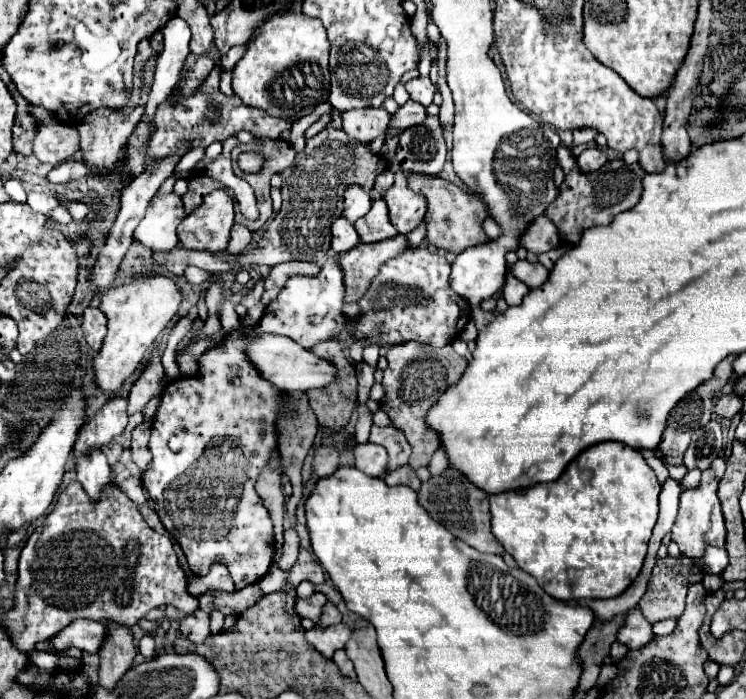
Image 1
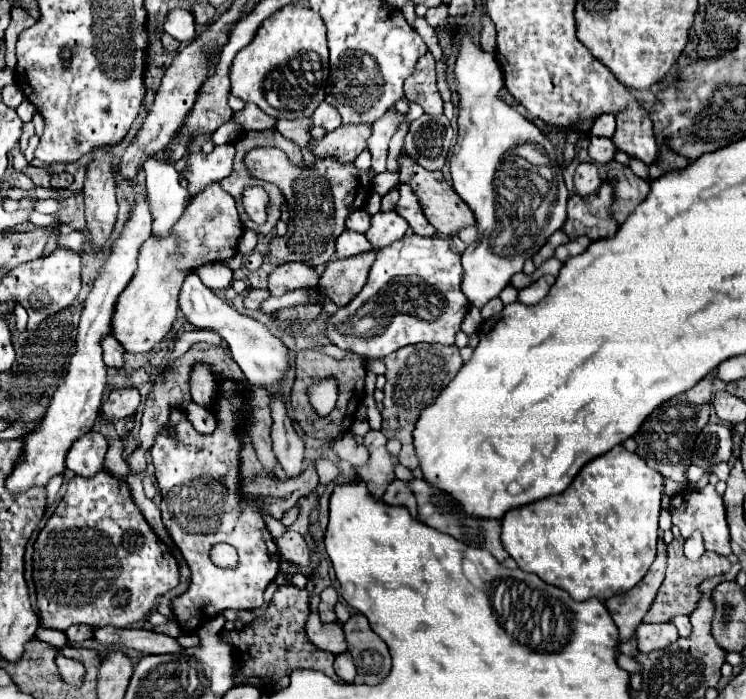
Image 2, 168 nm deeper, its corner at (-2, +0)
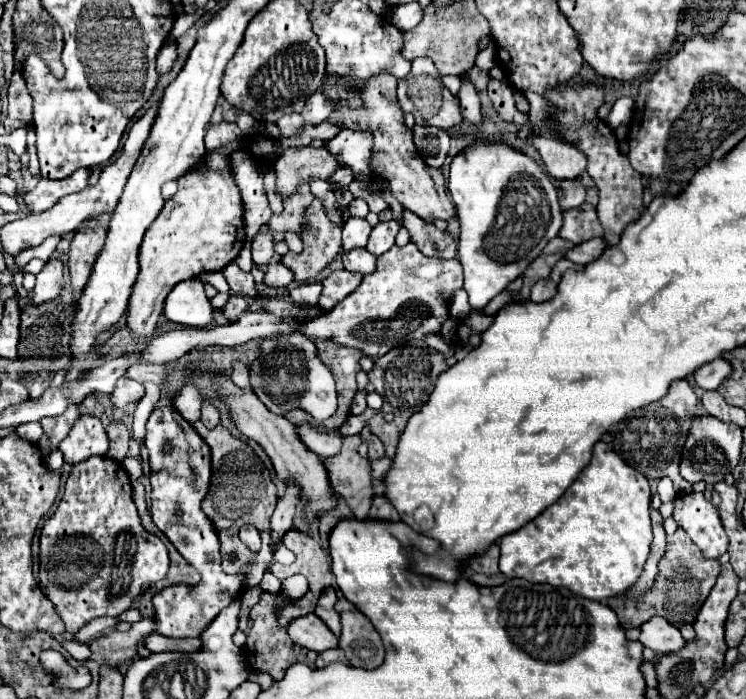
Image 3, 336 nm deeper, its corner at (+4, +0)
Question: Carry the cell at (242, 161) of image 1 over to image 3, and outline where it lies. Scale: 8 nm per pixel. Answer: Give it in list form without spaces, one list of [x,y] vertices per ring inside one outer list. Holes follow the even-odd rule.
[[[314,199],[314,205],[306,211],[306,219],[310,219],[312,229],[308,229],[302,237],[304,251],[300,255],[286,253],[282,257],[282,263],[294,271],[296,281],[314,281],[320,271],[328,267],[342,251],[342,229],[336,223],[328,221],[326,211],[318,199]]]

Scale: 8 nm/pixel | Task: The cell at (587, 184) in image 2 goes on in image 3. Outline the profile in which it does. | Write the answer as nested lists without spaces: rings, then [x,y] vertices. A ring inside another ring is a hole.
[[[562,181],[558,189],[558,199],[560,199],[560,209],[572,209],[580,207],[586,201],[586,189],[580,185],[580,181]]]

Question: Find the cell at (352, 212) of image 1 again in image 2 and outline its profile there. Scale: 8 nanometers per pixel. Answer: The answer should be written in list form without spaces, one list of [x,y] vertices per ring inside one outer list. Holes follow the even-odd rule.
[[[354,209],[348,215],[346,229],[352,229],[356,233],[366,233],[368,231],[368,225],[370,225],[370,213],[366,209]]]

